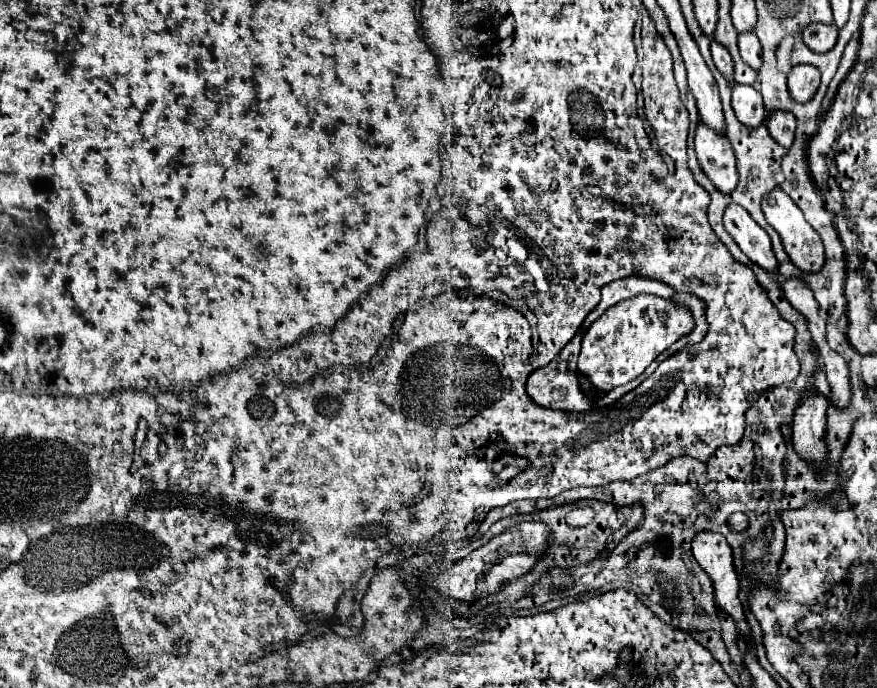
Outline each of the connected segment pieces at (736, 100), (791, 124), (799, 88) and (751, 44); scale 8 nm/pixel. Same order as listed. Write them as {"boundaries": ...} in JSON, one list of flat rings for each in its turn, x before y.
{"boundaries":[[[749,85,733,87,733,111,737,119,747,127,759,127,765,121,765,107,761,93]],[[775,111,771,115,767,115,767,127,771,137,785,149,791,147,793,137,795,137,795,117,791,113,783,113,783,111]],[[795,65,787,77,789,93,797,103,807,103,819,87,819,71,813,65]],[[745,33,745,35,739,35,739,53,741,53,741,59,755,71,759,71,759,67,763,65,763,59,761,59,761,43,757,39,755,33]]]}

